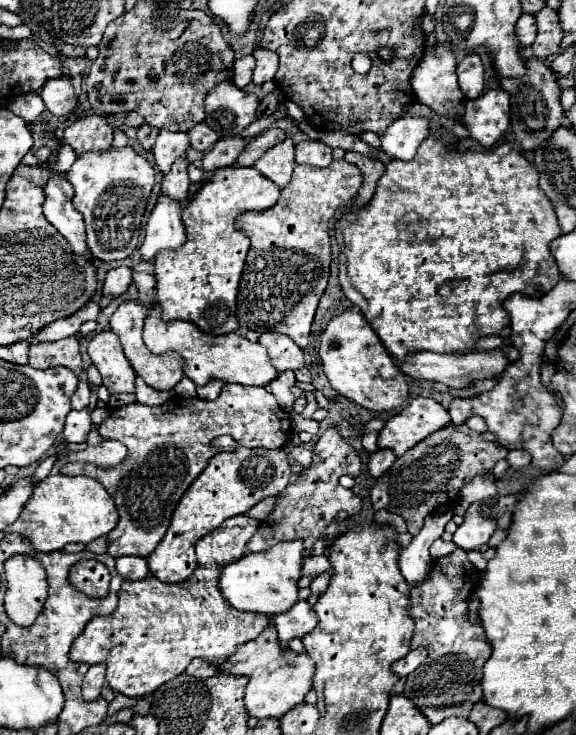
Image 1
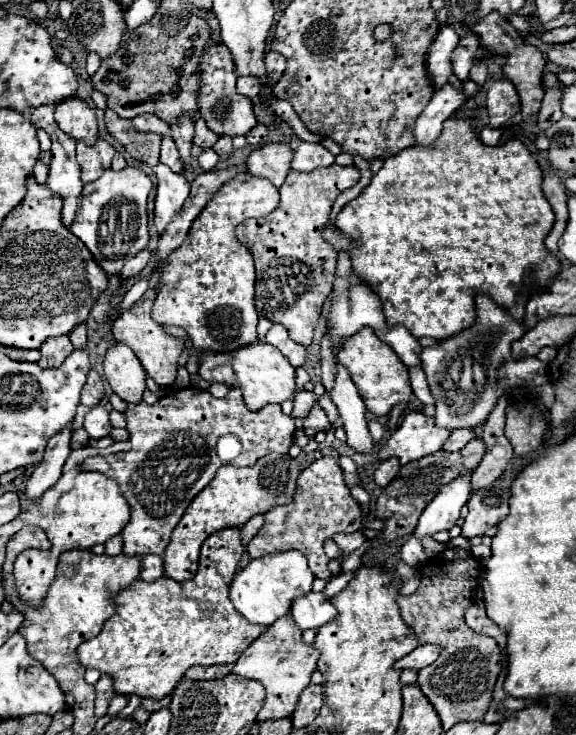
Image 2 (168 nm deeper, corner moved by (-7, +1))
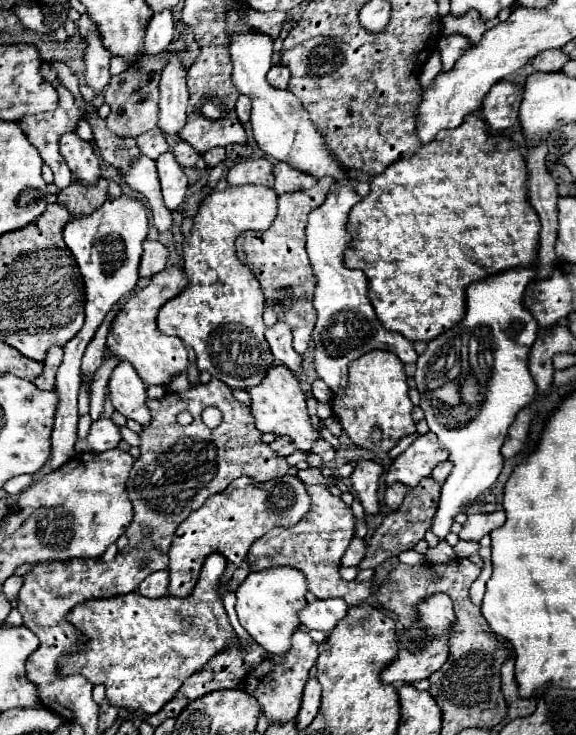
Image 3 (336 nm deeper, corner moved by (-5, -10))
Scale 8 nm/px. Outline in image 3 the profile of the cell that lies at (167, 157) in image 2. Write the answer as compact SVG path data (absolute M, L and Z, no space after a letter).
M170 151L166 155L160 155L156 159L156 163L158 163L158 175L160 175L164 203L166 203L166 207L172 207L176 211L186 197L188 177Z

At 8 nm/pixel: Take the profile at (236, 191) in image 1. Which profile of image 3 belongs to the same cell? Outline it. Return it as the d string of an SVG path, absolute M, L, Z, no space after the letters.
M240 185L240 187L226 187L222 191L214 191L200 205L194 217L192 235L184 245L184 273L188 277L188 285L174 299L166 301L156 317L156 325L162 333L176 335L194 349L196 367L200 371L208 371L212 377L220 379L232 389L252 387L254 383L258 383L258 379L262 379L264 371L268 371L268 365L274 365L268 343L264 339L264 331L266 331L262 321L264 295L252 271L238 261L234 241L244 231L264 231L272 225L276 217L276 197L278 195L272 189L262 185Z

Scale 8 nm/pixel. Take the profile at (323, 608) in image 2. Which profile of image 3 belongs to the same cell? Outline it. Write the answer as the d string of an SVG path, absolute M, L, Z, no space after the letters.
M326 599L326 601L314 601L308 603L308 607L304 607L298 617L300 623L306 629L316 629L316 631L324 631L330 633L336 623L346 615L348 605L342 599Z

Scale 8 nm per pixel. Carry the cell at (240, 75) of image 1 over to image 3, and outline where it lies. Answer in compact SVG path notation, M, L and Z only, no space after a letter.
M246 95L238 97L238 101L236 101L236 113L238 113L238 119L242 123L246 123L250 119L250 97L246 97Z

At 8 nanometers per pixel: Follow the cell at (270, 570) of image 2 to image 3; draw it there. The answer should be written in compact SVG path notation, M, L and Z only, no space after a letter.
M268 567L258 573L250 573L246 581L236 589L236 613L240 625L250 633L250 637L272 655L280 655L290 649L290 635L300 627L298 611L306 607L306 577L298 569L290 567Z

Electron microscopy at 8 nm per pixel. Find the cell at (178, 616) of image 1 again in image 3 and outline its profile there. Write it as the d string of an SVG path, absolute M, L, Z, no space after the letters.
M208 555L200 579L186 599L172 595L148 599L140 593L126 593L80 603L66 619L84 633L86 649L72 657L64 657L58 663L60 675L80 673L94 685L102 683L106 687L106 699L114 707L142 709L148 715L158 713L180 685L220 651L228 651L238 643L240 653L246 653L244 643L228 621L218 593L226 565L228 561L224 555Z

